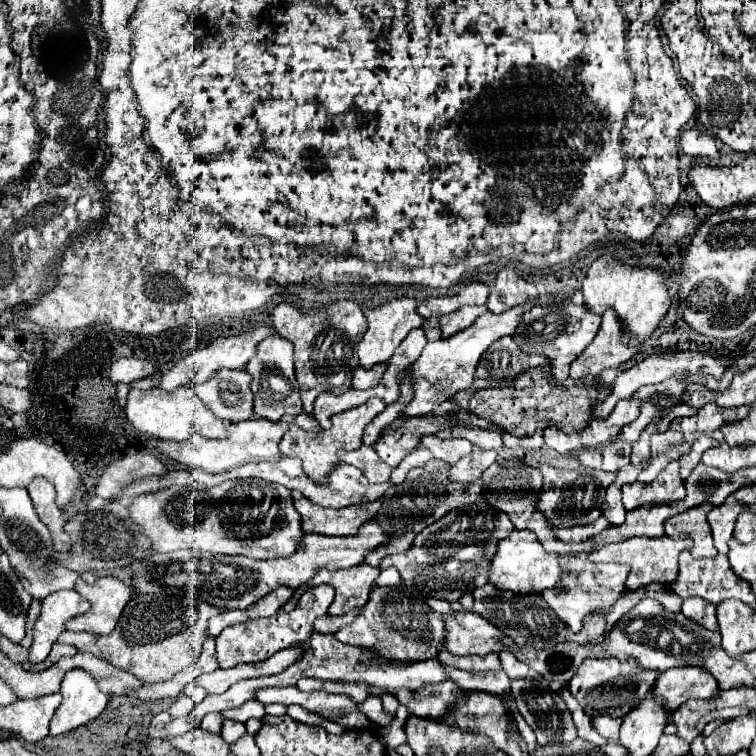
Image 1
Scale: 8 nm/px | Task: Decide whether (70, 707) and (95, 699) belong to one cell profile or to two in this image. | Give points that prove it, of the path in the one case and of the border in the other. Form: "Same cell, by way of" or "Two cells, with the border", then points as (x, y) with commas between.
Same cell, by way of (82, 705)

